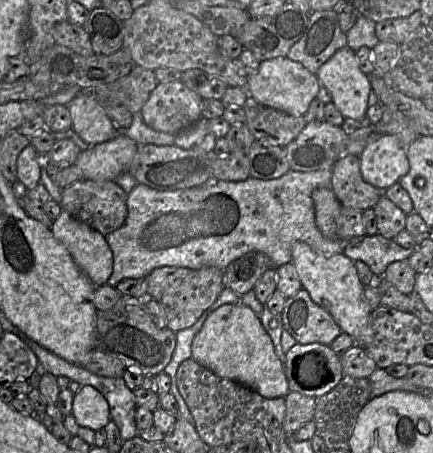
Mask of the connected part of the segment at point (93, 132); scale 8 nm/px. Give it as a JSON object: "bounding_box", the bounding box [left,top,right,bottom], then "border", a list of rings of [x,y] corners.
{"bounding_box":[67,93,120,146],"border":[[[80,93],[67,108],[71,115],[72,130],[90,146],[120,134],[103,105],[91,93]]]}

